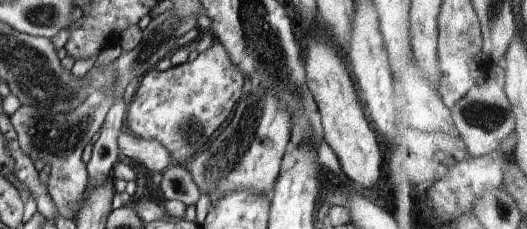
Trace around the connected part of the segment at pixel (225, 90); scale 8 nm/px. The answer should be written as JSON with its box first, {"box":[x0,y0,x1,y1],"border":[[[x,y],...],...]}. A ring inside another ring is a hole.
{"box":[124,41,245,165],"border":[[[215,41],[206,51],[194,53],[185,63],[172,66],[166,71],[159,71],[155,67],[144,72],[141,85],[126,111],[124,126],[143,139],[155,139],[164,144],[171,154],[172,165],[185,165],[187,160],[207,147],[219,129],[227,123],[244,93],[245,77],[243,71],[231,63],[225,47]]]}

